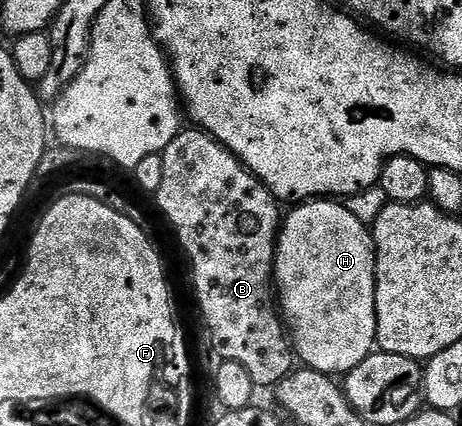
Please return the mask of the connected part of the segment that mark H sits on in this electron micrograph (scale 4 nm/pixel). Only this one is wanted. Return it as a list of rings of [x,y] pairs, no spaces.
[[[304,200],[292,211],[285,213],[282,218],[282,225],[276,240],[276,264],[274,267],[274,286],[278,291],[278,306],[282,311],[283,321],[290,335],[290,341],[294,347],[294,354],[300,358],[305,367],[309,370],[317,370],[323,374],[343,376],[351,372],[362,360],[373,353],[376,346],[376,246],[372,242],[372,231],[362,220],[354,216],[344,204],[336,200]]]

